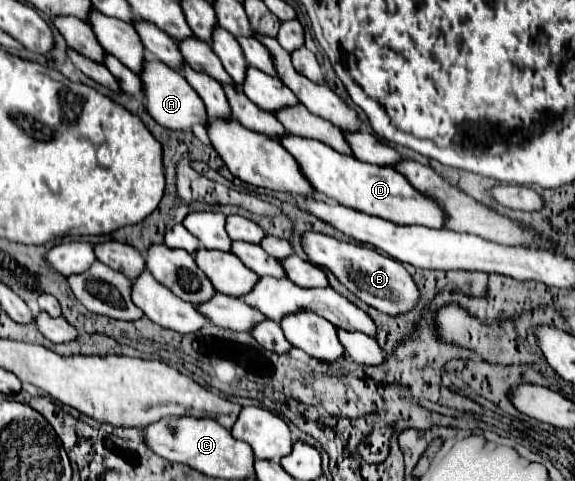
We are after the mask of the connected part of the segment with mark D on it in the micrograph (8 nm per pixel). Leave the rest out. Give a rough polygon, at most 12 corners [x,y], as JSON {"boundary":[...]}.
{"boundary":[[283,136],[317,192],[393,224],[445,228],[395,168]]}

